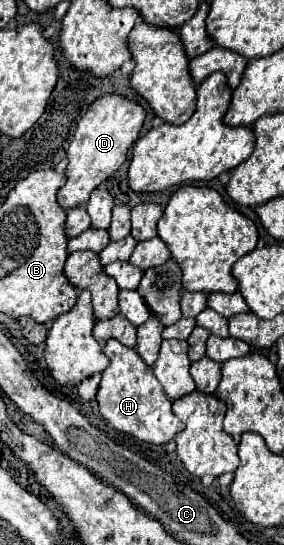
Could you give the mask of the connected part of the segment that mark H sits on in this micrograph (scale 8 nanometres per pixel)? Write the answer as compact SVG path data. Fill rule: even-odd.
M108 339L104 353L108 355L110 365L102 373L96 401L106 421L114 429L152 445L162 445L174 439L176 433L182 431L182 421L172 413L172 401L166 397L152 367L144 363L136 349L122 345L118 339Z

